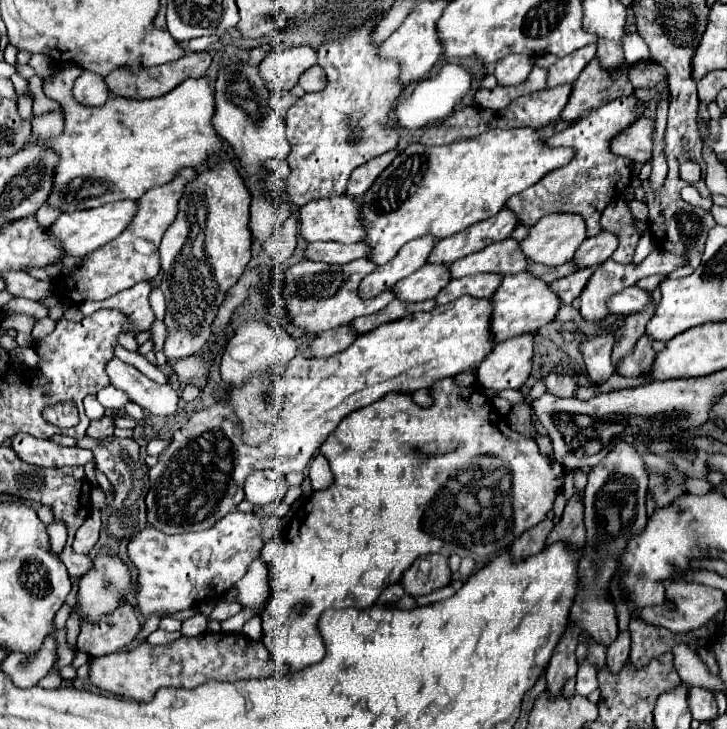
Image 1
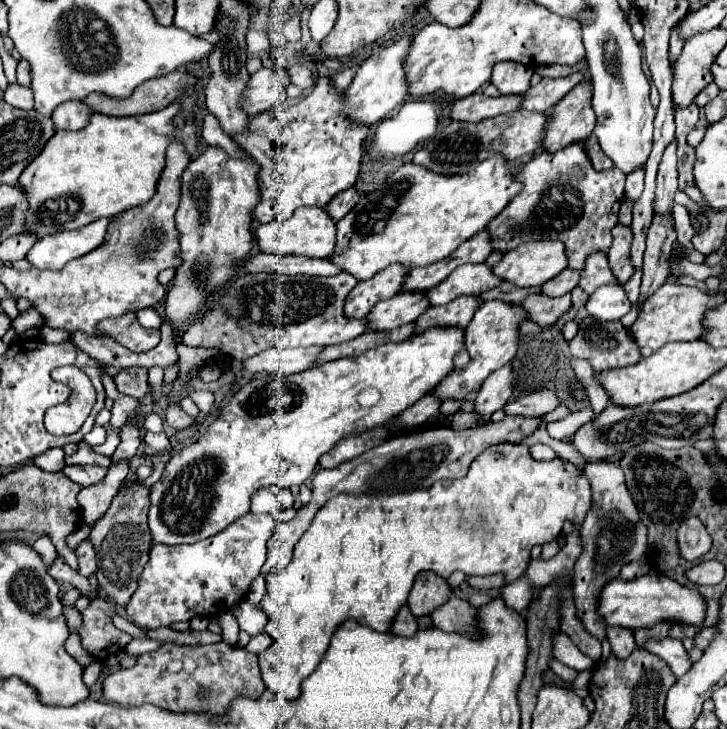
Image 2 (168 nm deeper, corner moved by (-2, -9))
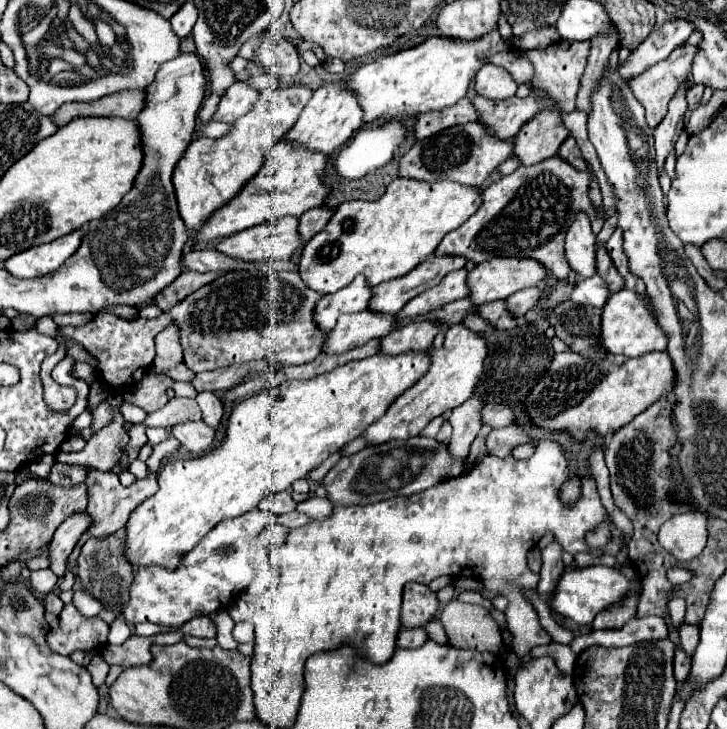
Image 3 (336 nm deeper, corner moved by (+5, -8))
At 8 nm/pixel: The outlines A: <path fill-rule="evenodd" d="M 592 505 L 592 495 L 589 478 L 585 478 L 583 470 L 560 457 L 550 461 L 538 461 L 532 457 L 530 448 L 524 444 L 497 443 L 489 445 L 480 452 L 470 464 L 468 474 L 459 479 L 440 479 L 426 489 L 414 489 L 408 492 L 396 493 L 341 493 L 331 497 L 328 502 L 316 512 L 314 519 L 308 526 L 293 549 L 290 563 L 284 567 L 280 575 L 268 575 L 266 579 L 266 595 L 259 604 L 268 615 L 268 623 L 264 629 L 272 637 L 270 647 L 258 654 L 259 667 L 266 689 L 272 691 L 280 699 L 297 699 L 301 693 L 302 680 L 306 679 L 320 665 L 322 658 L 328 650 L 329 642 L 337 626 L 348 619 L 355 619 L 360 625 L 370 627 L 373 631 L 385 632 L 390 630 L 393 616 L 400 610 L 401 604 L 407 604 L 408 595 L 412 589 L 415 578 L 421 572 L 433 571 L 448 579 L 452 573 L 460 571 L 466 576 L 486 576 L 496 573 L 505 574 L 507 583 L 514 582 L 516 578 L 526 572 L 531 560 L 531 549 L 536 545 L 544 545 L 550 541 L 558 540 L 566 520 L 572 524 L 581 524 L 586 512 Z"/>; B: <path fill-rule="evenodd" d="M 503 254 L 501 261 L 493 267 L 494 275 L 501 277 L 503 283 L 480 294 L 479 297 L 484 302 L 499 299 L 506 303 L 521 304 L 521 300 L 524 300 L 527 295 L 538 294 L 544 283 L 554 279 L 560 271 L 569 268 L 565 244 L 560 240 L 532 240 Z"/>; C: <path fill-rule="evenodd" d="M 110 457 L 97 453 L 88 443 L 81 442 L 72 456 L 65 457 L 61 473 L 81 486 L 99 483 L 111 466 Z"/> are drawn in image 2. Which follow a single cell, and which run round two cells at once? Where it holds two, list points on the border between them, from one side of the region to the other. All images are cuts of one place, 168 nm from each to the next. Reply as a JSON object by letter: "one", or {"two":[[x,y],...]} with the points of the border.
{"A":"one","B":{"two":[[503,281],[506,280],[521,287],[537,286],[540,288]]},"C":{"two":[[65,464],[99,465],[107,469]]}}

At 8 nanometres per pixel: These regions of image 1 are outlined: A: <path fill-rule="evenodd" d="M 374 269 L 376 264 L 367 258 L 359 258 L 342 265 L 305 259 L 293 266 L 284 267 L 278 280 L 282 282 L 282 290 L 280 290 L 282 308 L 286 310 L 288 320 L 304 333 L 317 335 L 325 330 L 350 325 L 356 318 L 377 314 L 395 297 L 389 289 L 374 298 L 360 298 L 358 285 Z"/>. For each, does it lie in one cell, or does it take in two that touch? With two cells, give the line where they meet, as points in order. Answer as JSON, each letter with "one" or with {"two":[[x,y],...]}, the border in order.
{"A":"one"}

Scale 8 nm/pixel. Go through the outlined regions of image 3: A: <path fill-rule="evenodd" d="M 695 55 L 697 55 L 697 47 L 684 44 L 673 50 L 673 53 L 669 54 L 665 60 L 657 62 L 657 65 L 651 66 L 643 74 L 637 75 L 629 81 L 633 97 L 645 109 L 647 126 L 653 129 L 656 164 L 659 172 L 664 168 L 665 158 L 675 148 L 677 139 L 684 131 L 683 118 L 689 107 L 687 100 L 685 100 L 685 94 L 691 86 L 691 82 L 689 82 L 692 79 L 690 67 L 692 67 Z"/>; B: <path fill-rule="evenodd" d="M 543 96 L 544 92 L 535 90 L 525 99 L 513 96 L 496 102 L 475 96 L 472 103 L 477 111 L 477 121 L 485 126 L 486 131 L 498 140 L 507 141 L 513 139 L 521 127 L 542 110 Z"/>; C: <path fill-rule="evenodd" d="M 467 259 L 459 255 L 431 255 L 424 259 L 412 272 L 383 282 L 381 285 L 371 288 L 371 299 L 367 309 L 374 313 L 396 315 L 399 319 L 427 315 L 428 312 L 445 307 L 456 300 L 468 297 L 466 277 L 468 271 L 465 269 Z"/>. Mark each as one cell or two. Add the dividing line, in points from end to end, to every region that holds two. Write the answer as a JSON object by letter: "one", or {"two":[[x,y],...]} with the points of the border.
{"A":{"two":[[688,81],[684,82],[673,93],[668,101],[663,117],[653,129]]},"B":"one","C":{"two":[[463,267],[449,271],[434,286],[415,295],[395,314]]}}

